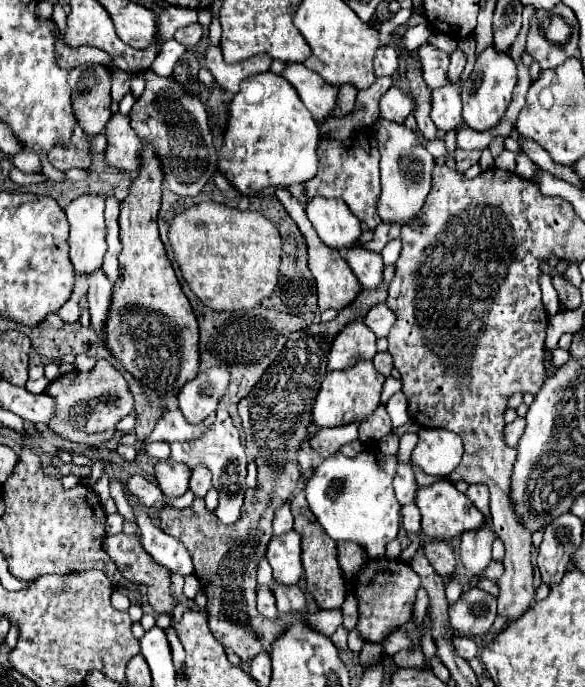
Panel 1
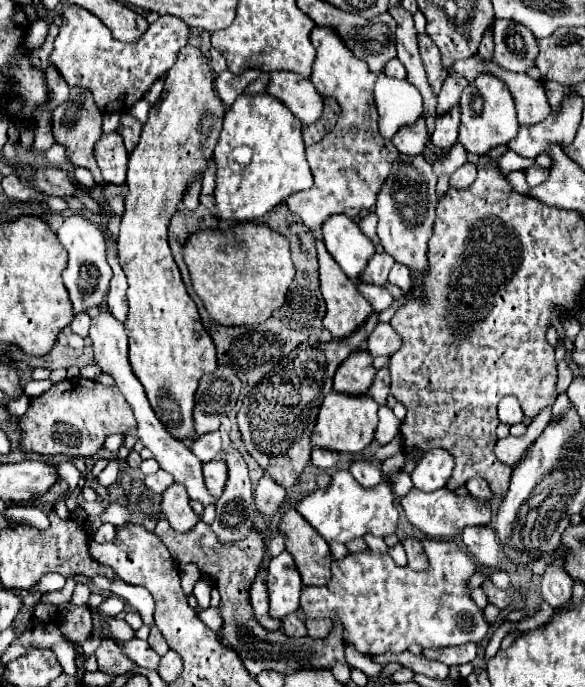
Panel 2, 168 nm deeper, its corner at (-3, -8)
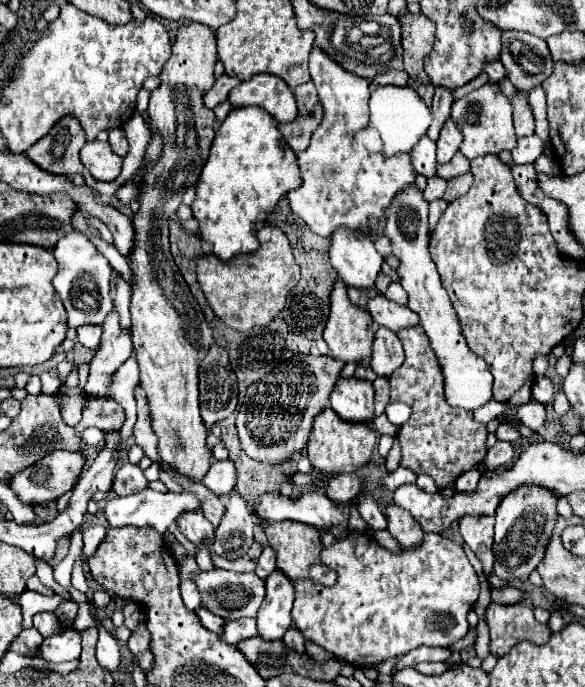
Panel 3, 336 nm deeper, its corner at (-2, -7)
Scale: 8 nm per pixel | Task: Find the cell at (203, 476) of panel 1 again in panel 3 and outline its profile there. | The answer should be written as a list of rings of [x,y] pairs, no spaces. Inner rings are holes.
[[[229,459],[213,461],[207,475],[203,477],[203,485],[215,495],[227,495],[235,487],[235,483],[237,483],[235,467]]]

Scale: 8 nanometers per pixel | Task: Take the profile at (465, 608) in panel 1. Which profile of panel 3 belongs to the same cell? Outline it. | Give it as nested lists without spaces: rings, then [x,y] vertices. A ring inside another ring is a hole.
[[[427,533],[419,551],[403,551],[401,557],[383,549],[371,535],[347,535],[321,551],[323,563],[337,573],[333,587],[315,585],[309,579],[295,581],[295,605],[291,611],[295,627],[305,639],[315,641],[337,659],[355,663],[357,667],[375,667],[385,659],[409,653],[415,647],[449,647],[467,631],[467,613],[479,595],[479,579],[461,545],[451,539]]]

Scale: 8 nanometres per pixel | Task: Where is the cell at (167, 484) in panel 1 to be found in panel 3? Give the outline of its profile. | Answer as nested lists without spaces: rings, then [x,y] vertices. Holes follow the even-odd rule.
[[[187,511],[179,515],[177,527],[195,545],[199,545],[205,539],[213,539],[213,531],[215,531],[215,527],[211,527],[211,523],[203,517],[201,511]]]

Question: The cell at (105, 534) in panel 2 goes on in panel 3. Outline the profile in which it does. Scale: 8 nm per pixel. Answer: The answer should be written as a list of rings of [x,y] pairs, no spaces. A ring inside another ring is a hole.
[[[93,525],[93,527],[87,527],[87,529],[83,531],[83,543],[85,543],[85,545],[83,545],[83,555],[77,559],[79,563],[83,563],[89,555],[95,553],[95,549],[97,549],[99,543],[103,541],[105,533],[107,533],[107,529],[101,527],[101,525]]]

